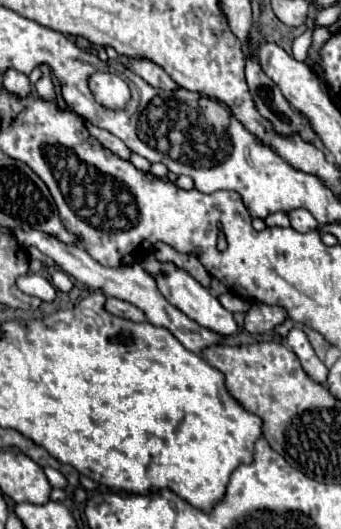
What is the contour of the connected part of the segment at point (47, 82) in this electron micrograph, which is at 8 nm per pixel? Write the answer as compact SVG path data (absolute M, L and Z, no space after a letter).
M37 66L37 68L43 72L43 76L35 84L35 92L41 98L47 98L47 100L55 102L55 90L53 90L53 84L51 84L51 68L49 66Z

